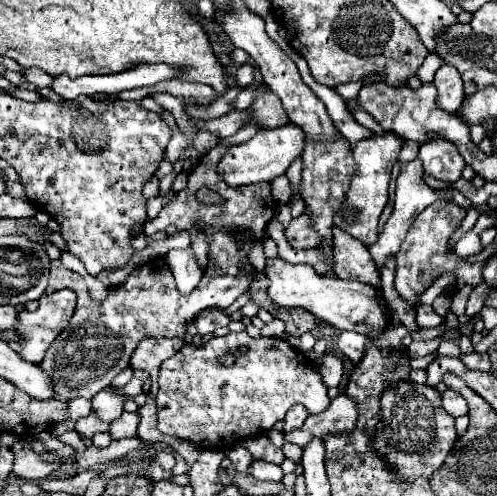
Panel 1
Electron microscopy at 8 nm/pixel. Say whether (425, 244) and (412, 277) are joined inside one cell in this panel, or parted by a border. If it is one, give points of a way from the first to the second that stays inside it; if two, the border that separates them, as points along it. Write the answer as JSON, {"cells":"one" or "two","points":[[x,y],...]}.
{"cells":"one","points":[[415,261]]}

